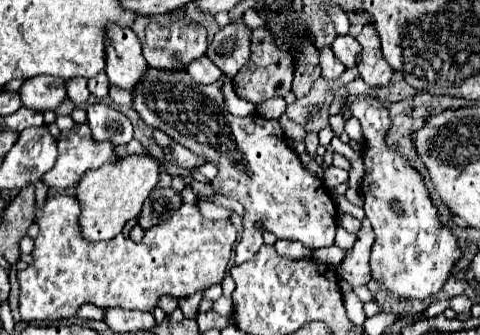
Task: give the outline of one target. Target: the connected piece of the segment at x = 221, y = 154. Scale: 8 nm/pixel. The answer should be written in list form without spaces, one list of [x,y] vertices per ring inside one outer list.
[[[149,67],[133,93],[133,107],[147,125],[165,131],[175,143],[215,163],[219,173],[207,183],[217,195],[235,197],[243,205],[243,233],[235,247],[235,265],[253,258],[262,246],[262,232],[256,228],[258,221],[263,221],[265,230],[275,237],[299,241],[311,251],[333,245],[337,207],[323,181],[301,165],[297,153],[281,135],[279,121],[261,115],[233,117],[223,105],[221,85],[223,81],[199,85],[189,79],[187,71],[159,71]]]

